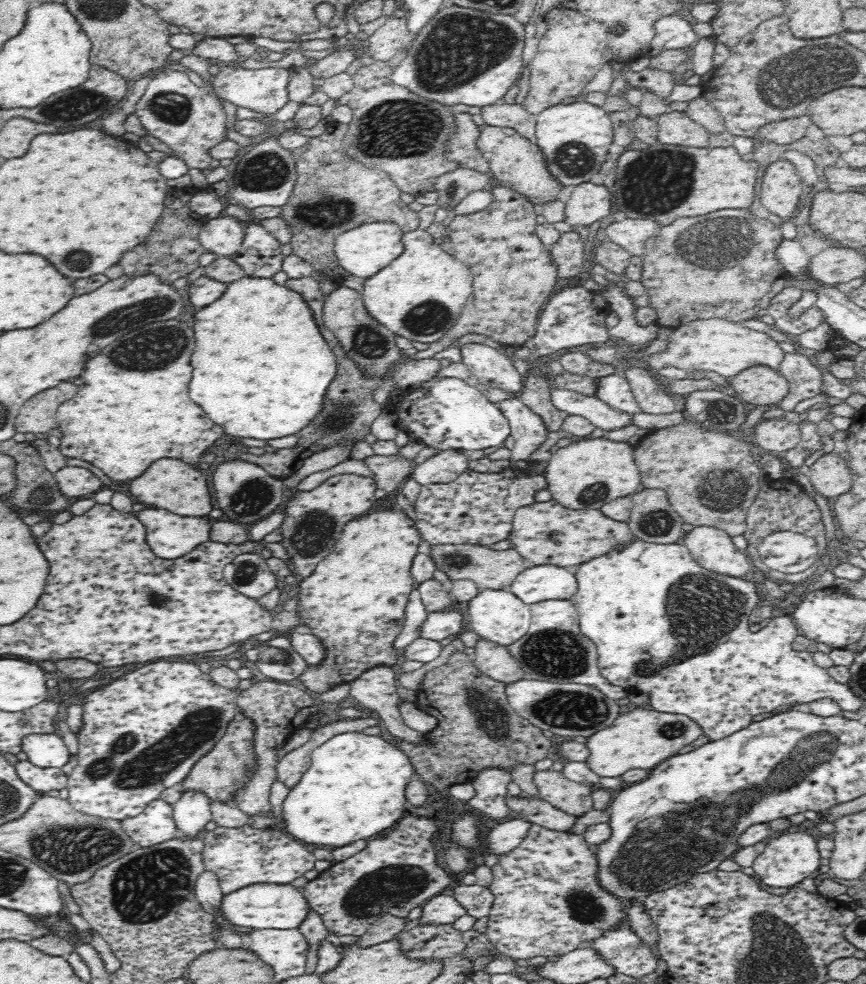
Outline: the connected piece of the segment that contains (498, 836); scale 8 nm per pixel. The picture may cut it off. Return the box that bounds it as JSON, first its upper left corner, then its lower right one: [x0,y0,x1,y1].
[485,819,530,856]

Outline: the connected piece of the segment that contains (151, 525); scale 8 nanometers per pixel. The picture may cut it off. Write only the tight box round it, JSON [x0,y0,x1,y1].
[134,508,210,559]

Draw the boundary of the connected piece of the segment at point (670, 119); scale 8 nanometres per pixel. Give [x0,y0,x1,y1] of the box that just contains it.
[656,111,709,148]

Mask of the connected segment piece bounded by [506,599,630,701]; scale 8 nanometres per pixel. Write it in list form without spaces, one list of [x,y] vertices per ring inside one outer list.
[[[571,599],[543,600],[529,607],[532,617],[529,632],[506,647],[524,671],[526,679],[585,684],[596,687],[615,701],[630,694],[600,676],[600,670],[596,666],[596,646],[580,632],[579,614]]]

